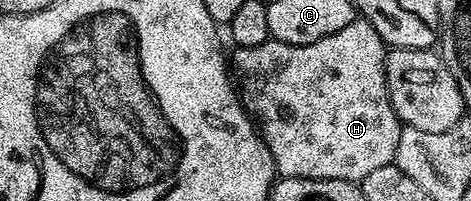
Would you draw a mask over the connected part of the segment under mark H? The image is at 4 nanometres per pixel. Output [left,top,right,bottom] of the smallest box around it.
[232,18,404,182]

